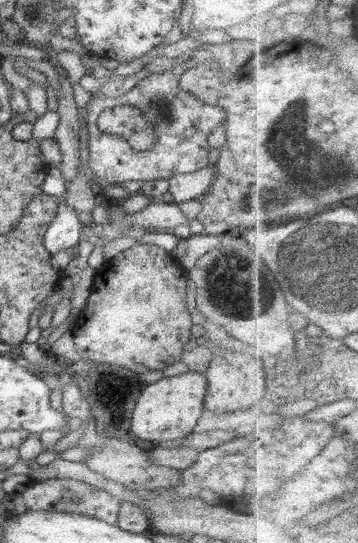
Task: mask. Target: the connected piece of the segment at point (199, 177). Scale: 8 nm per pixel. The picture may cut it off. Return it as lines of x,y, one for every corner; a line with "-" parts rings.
212,165
191,173
177,174
169,179
168,192
175,196
176,202
199,200
210,190
213,176

